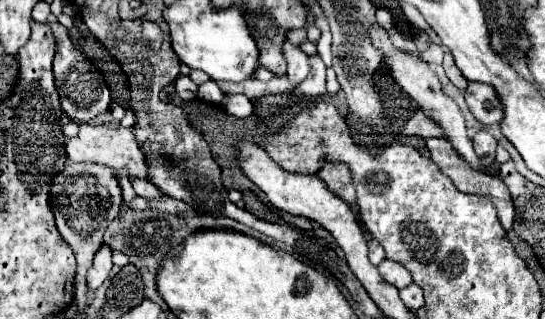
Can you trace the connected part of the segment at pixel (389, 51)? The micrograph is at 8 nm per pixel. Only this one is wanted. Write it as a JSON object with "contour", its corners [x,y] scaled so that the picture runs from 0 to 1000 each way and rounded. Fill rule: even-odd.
{"contour":[[[692,78],[681,85],[681,91],[677,91],[677,122],[681,122],[681,135],[688,135],[692,160],[699,160],[703,197],[706,197],[706,210],[714,216],[717,241],[728,254],[728,266],[765,323],[765,335],[769,335],[783,367],[791,367],[791,379],[798,379],[798,386],[813,404],[813,429],[828,448],[828,461],[842,480],[842,492],[850,492],[850,498],[857,505],[857,517],[864,517],[864,530],[890,542],[894,524],[883,517],[875,480],[868,473],[868,448],[864,448],[864,436],[857,429],[853,367],[850,367],[846,342],[839,335],[839,323],[835,323],[831,310],[824,310],[824,304],[809,285],[809,260],[806,260],[806,241],[798,235],[798,223],[791,223],[787,204],[783,204],[780,191],[772,191],[772,179],[728,154],[728,147],[717,135],[714,103],[710,103],[703,85],[692,85]]]}

